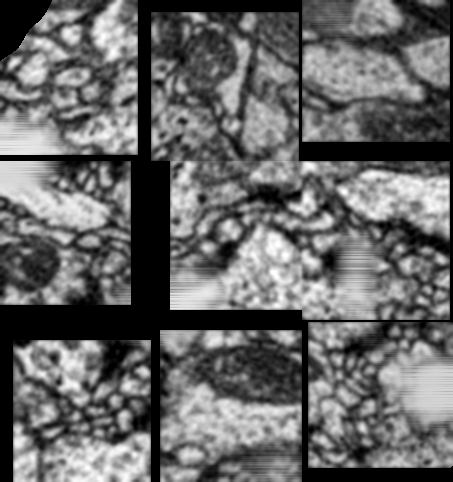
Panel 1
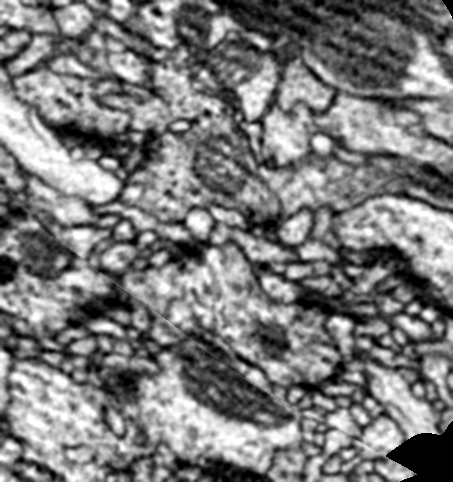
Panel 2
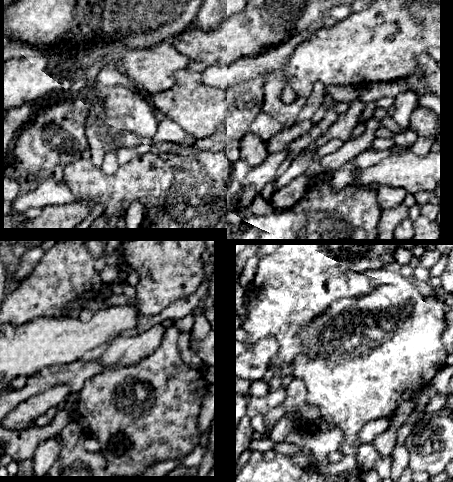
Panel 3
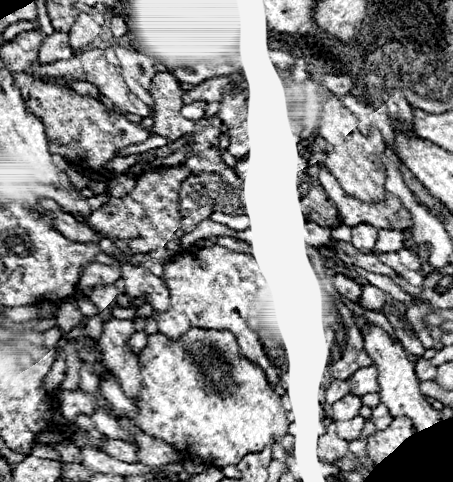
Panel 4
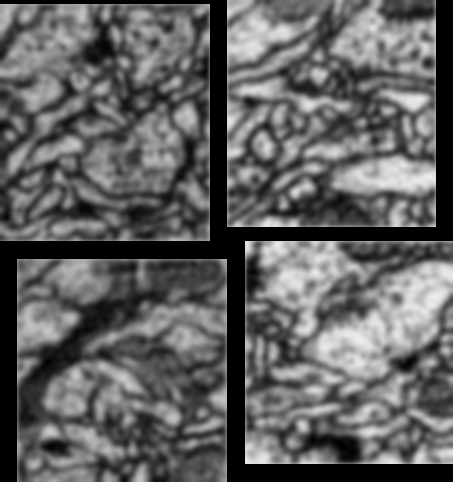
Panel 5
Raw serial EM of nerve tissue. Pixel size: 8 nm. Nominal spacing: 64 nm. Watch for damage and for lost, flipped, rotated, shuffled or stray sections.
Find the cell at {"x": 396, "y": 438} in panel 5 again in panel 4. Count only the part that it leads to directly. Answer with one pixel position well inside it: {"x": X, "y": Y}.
{"x": 77, "y": 473}

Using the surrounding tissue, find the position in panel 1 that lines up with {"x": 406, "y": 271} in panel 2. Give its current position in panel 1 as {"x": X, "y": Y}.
{"x": 418, "y": 232}

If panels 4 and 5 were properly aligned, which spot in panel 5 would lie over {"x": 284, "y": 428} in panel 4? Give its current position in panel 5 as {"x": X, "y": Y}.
{"x": 445, "y": 268}

